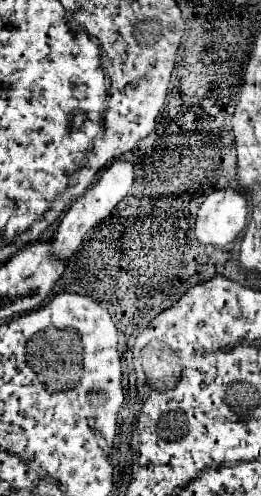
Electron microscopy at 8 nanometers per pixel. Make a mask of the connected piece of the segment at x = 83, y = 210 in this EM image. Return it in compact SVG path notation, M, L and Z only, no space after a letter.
M113 160L105 172L101 174L101 178L81 196L73 202L73 206L67 210L67 214L63 216L61 224L59 224L59 230L53 238L53 252L59 256L59 258L69 258L81 244L83 236L95 226L99 224L103 218L107 218L111 214L111 210L117 206L119 200L125 198L125 194L131 190L133 186L135 174L135 163L129 162L129 160Z

